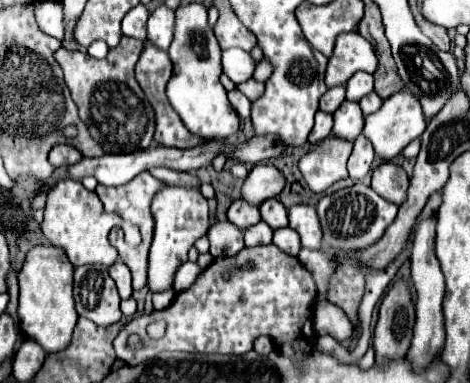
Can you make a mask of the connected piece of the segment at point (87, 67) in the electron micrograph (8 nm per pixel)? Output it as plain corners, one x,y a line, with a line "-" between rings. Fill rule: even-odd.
123,37
105,59
95,59
85,51
59,49
57,63
65,73
65,83
79,107
79,117
89,125
89,133
107,153
133,153
147,149
155,133
155,111
135,79
135,65
143,51
143,41

